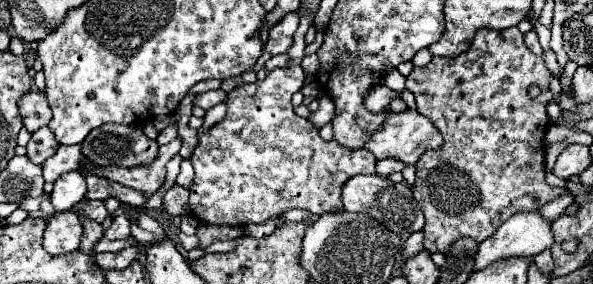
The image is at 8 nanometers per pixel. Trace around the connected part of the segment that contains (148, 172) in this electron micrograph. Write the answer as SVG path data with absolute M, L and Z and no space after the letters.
M176 137L174 141L170 141L168 145L162 145L158 151L158 157L152 165L148 167L132 167L132 169L124 169L124 167L100 167L90 159L84 159L80 165L88 165L88 173L122 183L130 189L136 189L140 193L144 193L146 199L150 199L160 185L164 183L166 177L166 163L180 151L182 147L182 139Z

